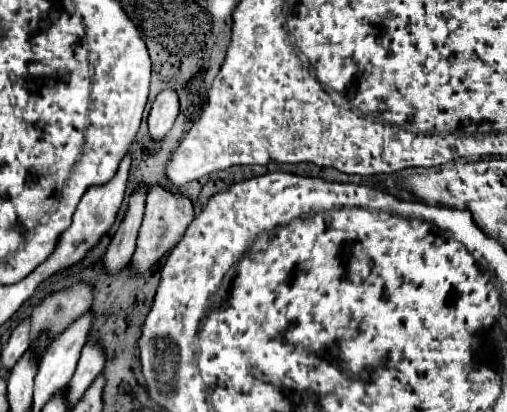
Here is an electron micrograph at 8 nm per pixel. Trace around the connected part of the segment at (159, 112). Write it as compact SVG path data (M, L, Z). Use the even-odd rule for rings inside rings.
M173 89L161 91L161 95L157 95L157 99L153 101L153 107L147 117L151 141L155 141L155 143L163 141L163 137L173 127L177 113L179 113L179 101L177 101L175 91Z

